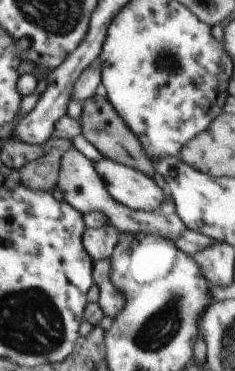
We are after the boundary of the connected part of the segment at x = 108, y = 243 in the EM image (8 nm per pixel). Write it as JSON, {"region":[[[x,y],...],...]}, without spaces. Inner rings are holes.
{"region":[[[108,223],[100,228],[85,228],[82,235],[84,249],[93,261],[109,259],[118,245],[120,231],[114,225]]]}

